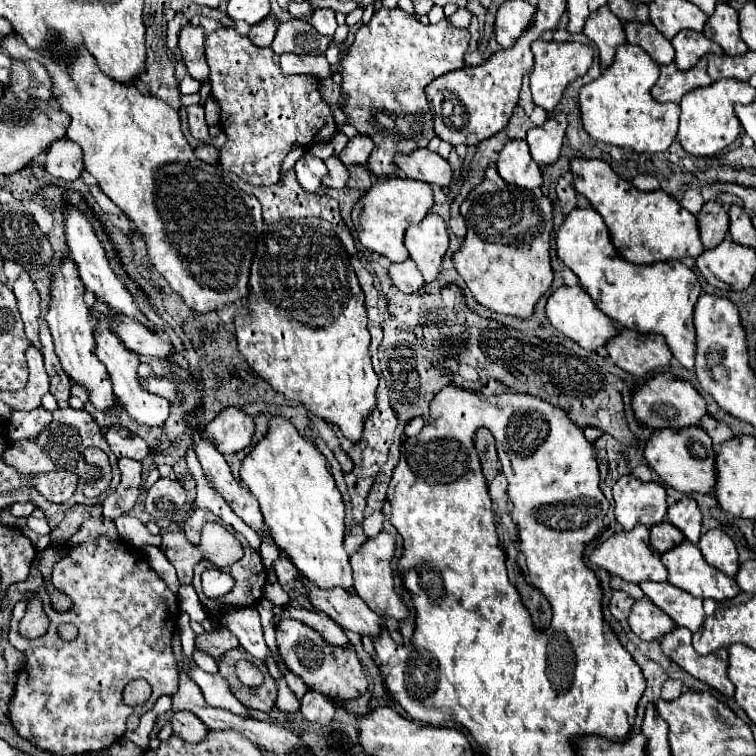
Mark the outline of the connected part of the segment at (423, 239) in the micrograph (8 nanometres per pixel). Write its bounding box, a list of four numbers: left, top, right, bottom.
[404,212,450,282]

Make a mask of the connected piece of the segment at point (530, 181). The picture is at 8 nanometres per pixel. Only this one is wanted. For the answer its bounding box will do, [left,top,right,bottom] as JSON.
[496,140,542,190]

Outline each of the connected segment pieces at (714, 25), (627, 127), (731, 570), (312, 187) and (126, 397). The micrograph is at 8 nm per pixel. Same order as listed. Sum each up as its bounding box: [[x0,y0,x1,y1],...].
[[704,4,748,56],[580,44,680,154],[698,530,738,576],[296,154,328,192],[94,306,170,426]]

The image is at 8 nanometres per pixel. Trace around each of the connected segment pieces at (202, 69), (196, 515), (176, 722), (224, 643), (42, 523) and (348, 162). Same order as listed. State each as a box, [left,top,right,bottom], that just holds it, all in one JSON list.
[[180,26,208,82],[184,508,214,546],[172,712,208,742],[195,628,238,660],[26,516,50,534],[338,136,372,166]]

